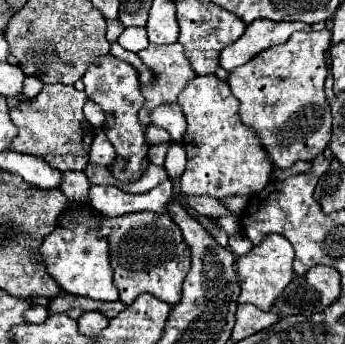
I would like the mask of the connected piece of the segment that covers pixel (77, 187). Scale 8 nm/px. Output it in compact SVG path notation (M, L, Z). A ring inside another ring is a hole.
M64 172L60 180L60 190L70 202L86 202L90 182L84 172Z

